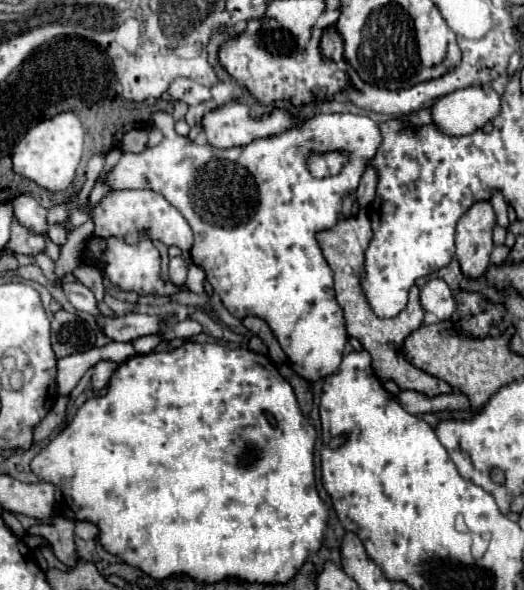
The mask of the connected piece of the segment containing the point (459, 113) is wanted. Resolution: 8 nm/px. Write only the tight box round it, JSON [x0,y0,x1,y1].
[431,85,501,135]

